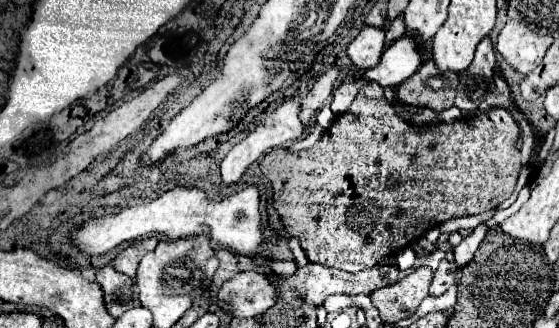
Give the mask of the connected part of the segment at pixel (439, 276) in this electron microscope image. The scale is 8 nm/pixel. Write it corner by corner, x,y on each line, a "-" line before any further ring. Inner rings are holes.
445,241
445,243
441,243
441,249
447,251
447,257
439,263
439,267
437,267
435,275
433,275
433,283
429,288
429,294
436,297
443,295
449,285
453,285
455,279
457,279
457,267
455,267
455,261
453,261
451,245

